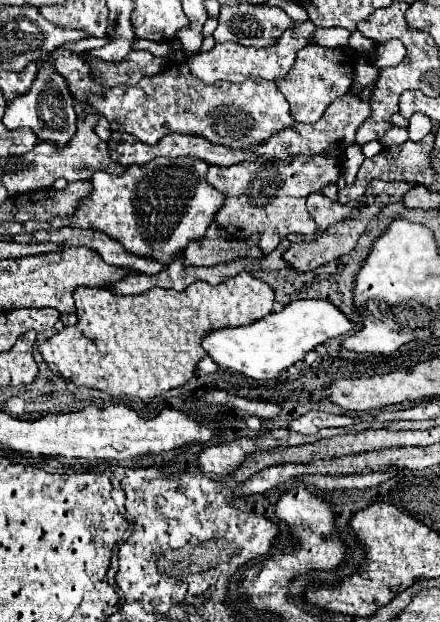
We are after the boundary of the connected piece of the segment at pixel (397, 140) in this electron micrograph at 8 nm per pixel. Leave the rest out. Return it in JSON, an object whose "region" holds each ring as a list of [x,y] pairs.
{"region":[[[396,128],[396,130],[390,130],[386,132],[386,136],[382,136],[382,140],[378,140],[380,144],[386,146],[396,146],[396,144],[402,144],[408,140],[408,130],[406,128]]]}

